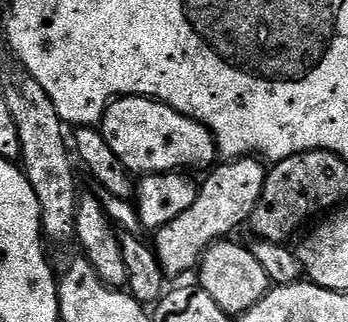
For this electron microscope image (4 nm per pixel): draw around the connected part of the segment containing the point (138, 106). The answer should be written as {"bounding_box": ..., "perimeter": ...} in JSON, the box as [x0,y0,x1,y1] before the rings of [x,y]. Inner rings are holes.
{"bounding_box":[100,97,220,175],"perimeter":[[[120,97],[113,101],[101,119],[100,128],[116,159],[134,175],[205,170],[220,157],[208,127],[150,97]]]}

